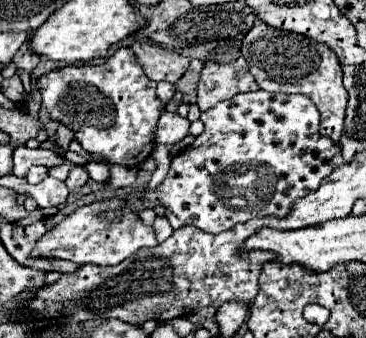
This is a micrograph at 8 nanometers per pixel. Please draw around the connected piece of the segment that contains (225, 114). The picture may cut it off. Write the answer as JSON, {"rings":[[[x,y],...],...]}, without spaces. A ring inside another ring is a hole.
{"rings":[[[251,91],[239,93],[213,109],[201,113],[205,131],[183,149],[171,163],[165,181],[157,189],[137,189],[125,199],[125,207],[119,213],[139,213],[161,205],[175,213],[187,225],[193,225],[205,233],[221,233],[237,223],[247,223],[257,217],[287,217],[291,205],[313,193],[321,181],[335,169],[335,159],[341,155],[341,147],[329,137],[319,133],[319,111],[309,97]]]}

